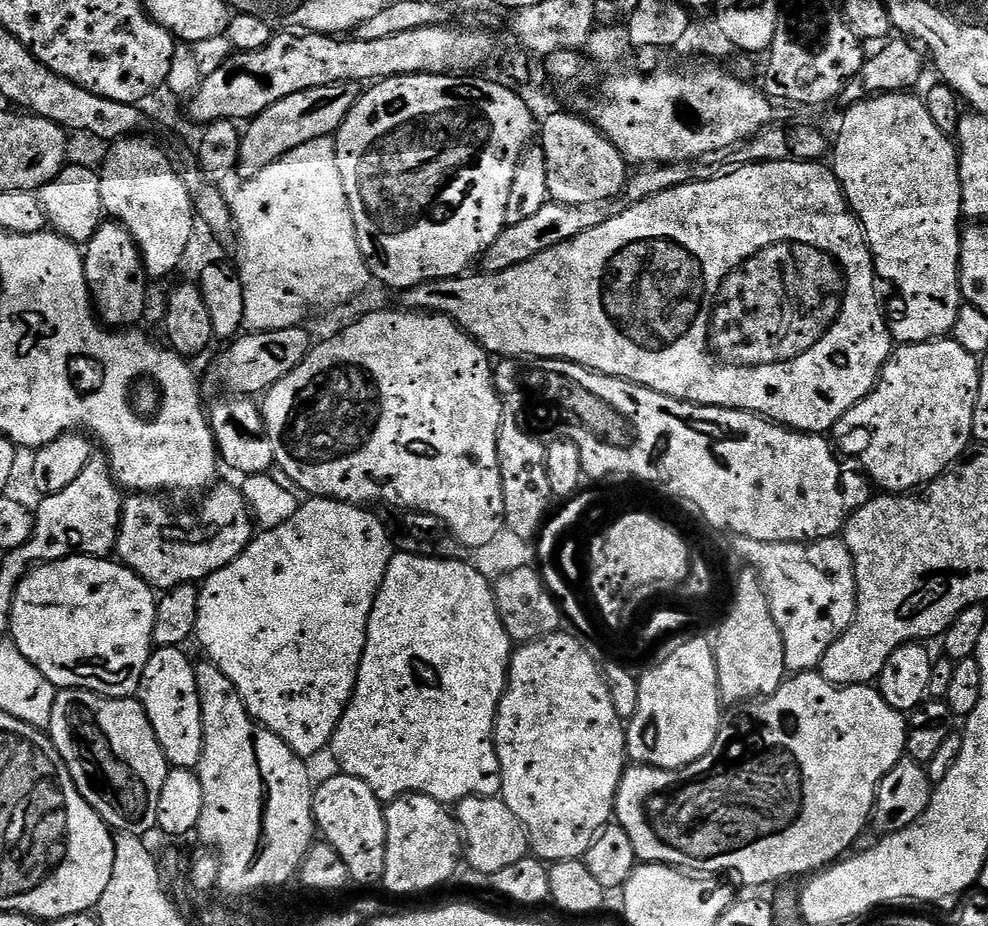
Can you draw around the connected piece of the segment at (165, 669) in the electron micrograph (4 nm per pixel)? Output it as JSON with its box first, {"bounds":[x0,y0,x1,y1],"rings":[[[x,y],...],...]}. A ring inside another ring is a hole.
{"bounds":[138,647,204,769],"rings":[[[157,647],[148,657],[144,673],[140,675],[138,685],[138,699],[146,714],[150,718],[150,726],[154,726],[154,734],[164,751],[164,757],[172,768],[199,769],[204,745],[204,727],[202,726],[202,706],[198,694],[196,669],[193,661],[188,661],[188,656],[179,647]]]}

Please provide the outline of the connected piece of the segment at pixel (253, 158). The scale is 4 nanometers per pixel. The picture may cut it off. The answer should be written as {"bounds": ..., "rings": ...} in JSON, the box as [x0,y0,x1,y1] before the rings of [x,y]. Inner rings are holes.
{"bounds":[239,82,358,181],"rings":[[[352,82],[307,88],[282,98],[282,102],[274,102],[274,106],[252,117],[240,137],[239,179],[246,181],[254,178],[259,172],[266,170],[270,162],[282,158],[290,150],[306,146],[306,142],[314,142],[323,136],[335,134],[356,104],[358,99],[356,88],[357,85]]]}

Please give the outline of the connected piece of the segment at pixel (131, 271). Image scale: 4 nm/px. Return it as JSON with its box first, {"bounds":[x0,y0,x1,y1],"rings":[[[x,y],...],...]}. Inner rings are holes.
{"bounds":[83,223,150,330],"rings":[[[101,223],[100,229],[96,231],[94,238],[90,238],[83,253],[84,273],[95,315],[105,325],[112,324],[108,326],[116,330],[123,329],[123,324],[136,326],[144,316],[144,303],[148,300],[150,277],[144,270],[144,259],[141,258],[132,235],[121,224]]]}

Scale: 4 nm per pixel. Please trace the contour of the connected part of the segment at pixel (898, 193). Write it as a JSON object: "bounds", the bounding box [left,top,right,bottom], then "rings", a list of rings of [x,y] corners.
{"bounds":[834,92,962,344],"rings":[[[890,92],[887,94],[876,94],[871,98],[865,98],[859,104],[851,105],[847,109],[844,121],[840,124],[840,133],[834,136],[834,152],[836,148],[836,164],[834,171],[836,180],[848,197],[848,203],[853,212],[864,226],[864,234],[868,237],[868,249],[872,252],[872,264],[876,268],[876,275],[881,281],[889,280],[894,287],[900,291],[904,299],[904,313],[900,316],[900,324],[893,323],[890,331],[893,341],[900,344],[921,344],[927,340],[938,340],[947,337],[954,326],[954,318],[958,318],[958,310],[962,307],[960,295],[960,238],[962,235],[962,190],[960,189],[960,158],[958,149],[950,139],[947,132],[938,130],[934,118],[930,114],[927,103],[920,100],[916,94],[908,92]]]}

